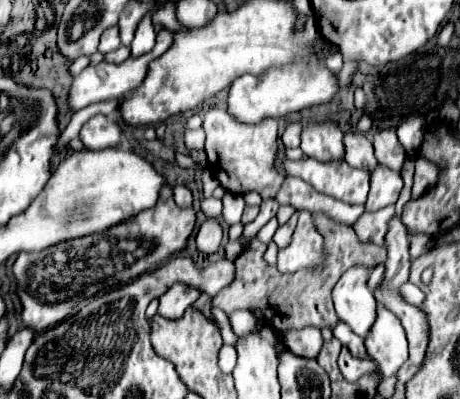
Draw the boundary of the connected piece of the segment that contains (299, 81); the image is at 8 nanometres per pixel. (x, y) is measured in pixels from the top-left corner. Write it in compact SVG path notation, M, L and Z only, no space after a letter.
M299 61L289 67L269 69L263 75L241 75L229 87L227 97L227 113L245 125L255 125L267 117L285 117L287 113L301 111L311 105L327 103L339 91L337 79L331 75L327 67L321 67L315 61Z

